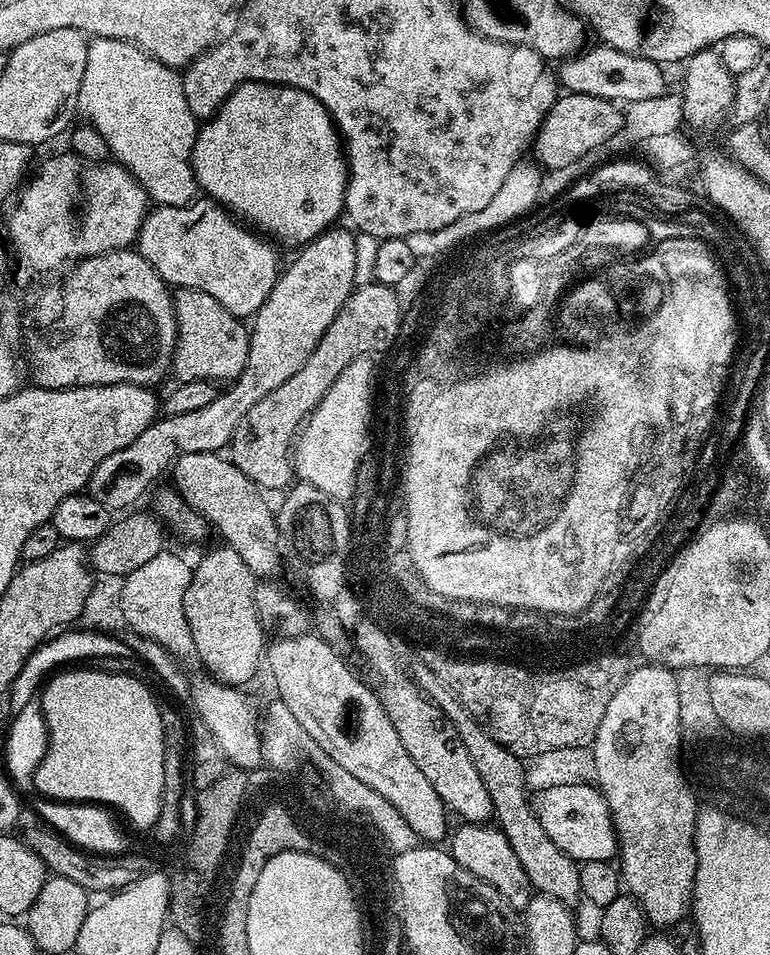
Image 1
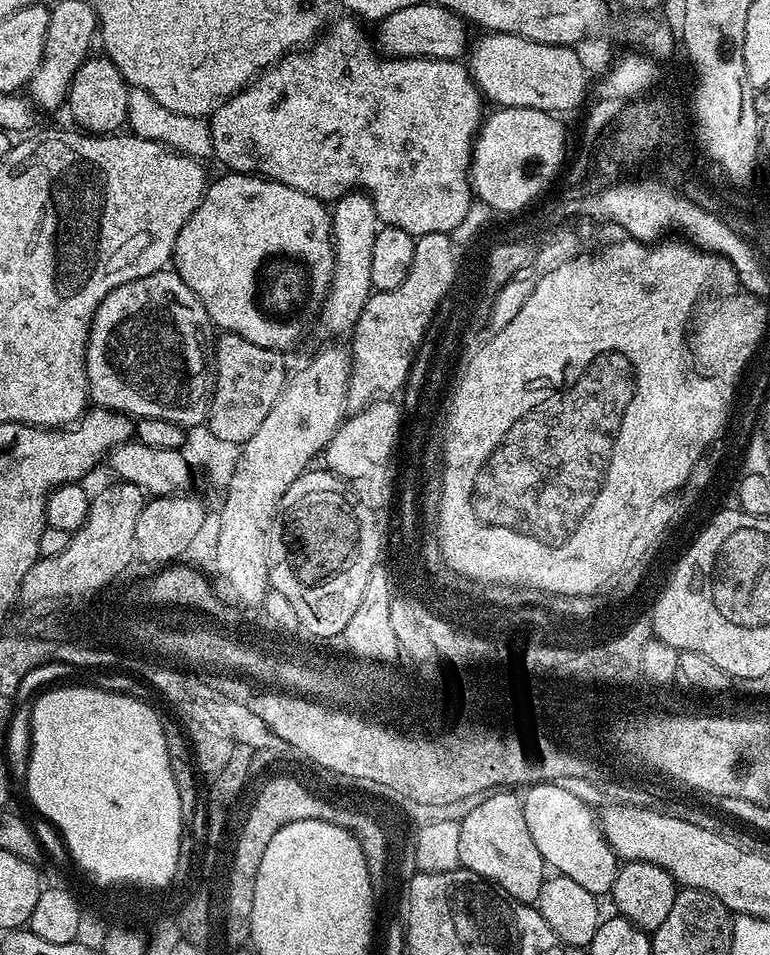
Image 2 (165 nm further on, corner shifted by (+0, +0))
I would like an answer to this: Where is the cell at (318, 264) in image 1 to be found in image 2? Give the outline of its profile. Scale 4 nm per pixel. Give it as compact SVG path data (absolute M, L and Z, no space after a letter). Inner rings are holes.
M363 190L348 192L335 201L330 212L332 218L332 249L336 252L336 270L332 274L332 284L328 297L318 313L319 327L324 327L330 335L347 333L356 327L358 318L366 306L374 289L370 282L370 262L374 258L374 238L378 231L376 207Z

